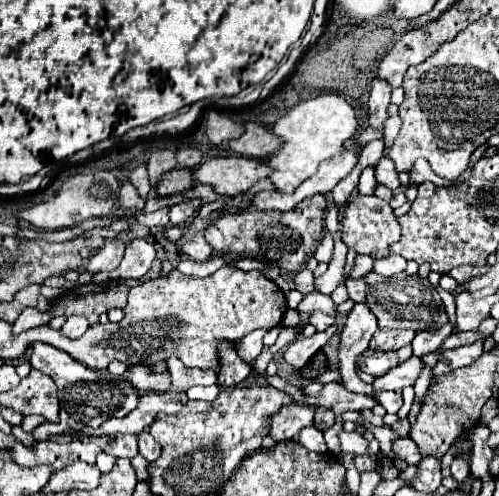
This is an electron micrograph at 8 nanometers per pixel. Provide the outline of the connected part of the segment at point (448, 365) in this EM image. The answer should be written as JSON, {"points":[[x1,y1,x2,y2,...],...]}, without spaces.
{"points":[[477,340,475,344,469,344,469,346,459,346,459,348,453,348,453,350,445,350,445,352,441,352,439,362,431,370,433,372,431,376,433,378,445,376,447,372,453,372,455,368,469,366,481,356,481,352,483,352,483,340]]}

